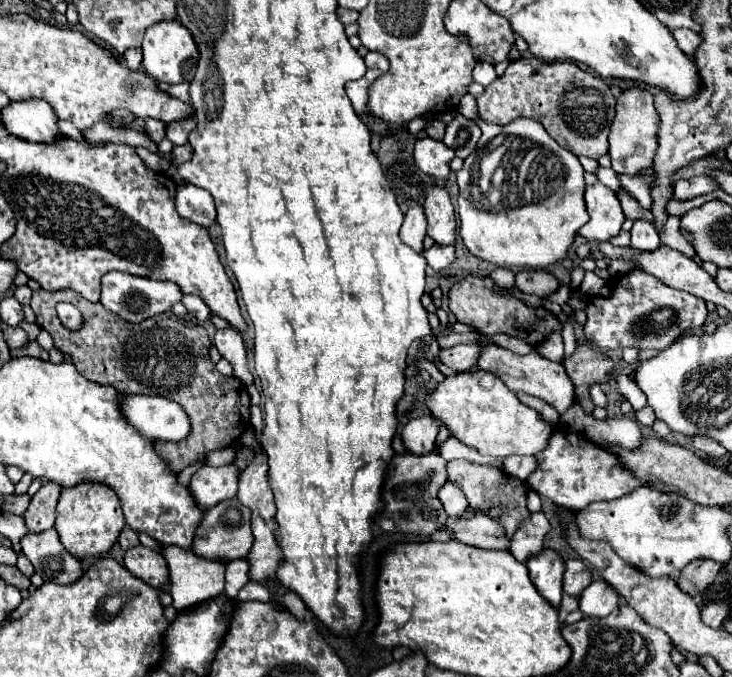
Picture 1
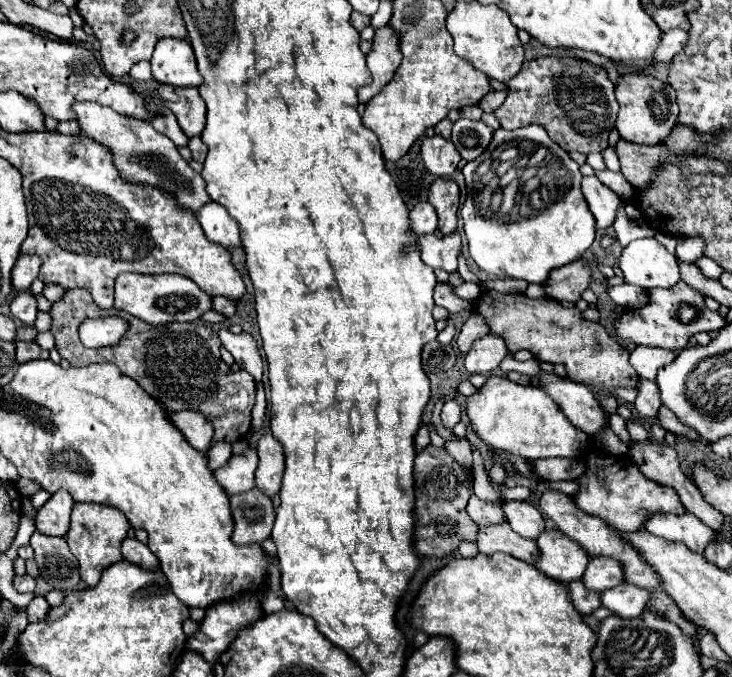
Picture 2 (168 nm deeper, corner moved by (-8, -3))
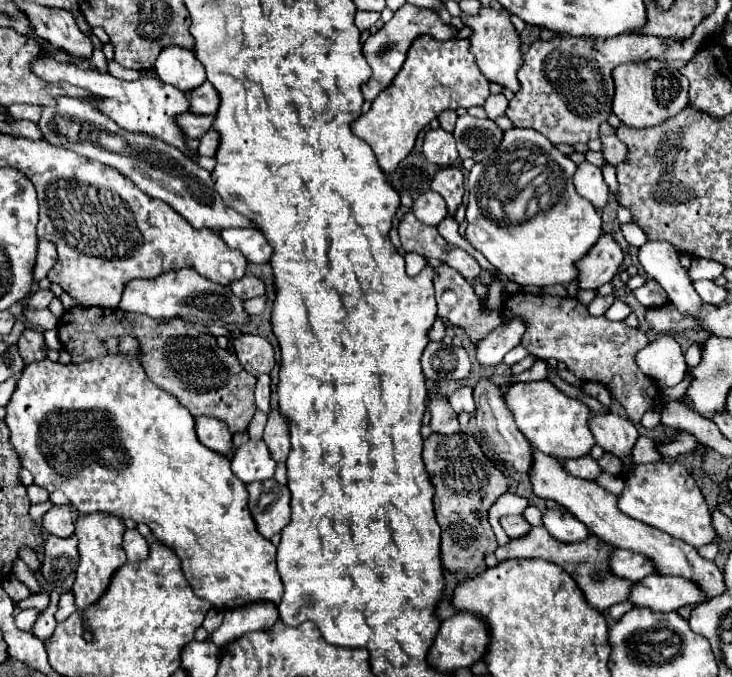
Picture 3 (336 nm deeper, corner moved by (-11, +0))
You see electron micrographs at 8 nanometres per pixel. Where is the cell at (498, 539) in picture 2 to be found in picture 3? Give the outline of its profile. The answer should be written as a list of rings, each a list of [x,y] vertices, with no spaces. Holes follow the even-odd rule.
[[[544,526],[540,528],[532,528],[524,538],[516,538],[506,546],[498,546],[496,550],[496,558],[502,560],[522,560],[522,558],[542,558],[548,562],[558,564],[560,568],[564,568],[574,580],[576,584],[582,588],[586,600],[600,612],[606,612],[610,606],[618,604],[618,602],[626,602],[628,600],[628,590],[632,590],[632,582],[624,580],[624,578],[616,578],[616,574],[612,574],[612,570],[608,570],[608,554],[614,550],[612,544],[602,542],[596,536],[588,536],[584,542],[578,544],[564,544],[558,542],[556,538],[552,538],[548,534],[548,530],[544,530]]]

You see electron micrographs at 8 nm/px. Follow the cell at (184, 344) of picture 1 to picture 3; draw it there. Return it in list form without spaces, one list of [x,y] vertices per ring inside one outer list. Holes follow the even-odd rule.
[[[74,306],[58,322],[58,336],[62,348],[72,354],[72,362],[80,364],[96,356],[116,354],[118,338],[130,334],[138,338],[142,350],[142,366],[148,378],[178,398],[194,416],[212,416],[224,420],[232,434],[246,432],[254,412],[254,384],[256,378],[240,366],[234,352],[220,348],[216,338],[202,324],[192,324],[182,318],[154,320],[146,314],[122,312],[120,308],[84,308]]]

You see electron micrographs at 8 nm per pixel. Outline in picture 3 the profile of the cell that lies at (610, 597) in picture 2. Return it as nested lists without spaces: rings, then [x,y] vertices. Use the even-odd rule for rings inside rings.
[[[652,574],[640,582],[634,584],[632,594],[630,594],[630,602],[636,606],[646,606],[654,612],[672,612],[678,610],[682,606],[696,606],[700,602],[704,602],[704,590],[700,590],[700,586],[696,586],[696,582],[688,582],[686,578],[664,578],[662,574]]]

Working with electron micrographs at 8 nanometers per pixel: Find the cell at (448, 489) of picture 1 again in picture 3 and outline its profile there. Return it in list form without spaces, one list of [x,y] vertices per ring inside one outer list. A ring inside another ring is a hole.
[[[502,516],[502,528],[506,530],[506,534],[510,538],[520,538],[520,536],[526,536],[528,530],[532,526],[528,526],[528,522],[524,522],[522,516]]]

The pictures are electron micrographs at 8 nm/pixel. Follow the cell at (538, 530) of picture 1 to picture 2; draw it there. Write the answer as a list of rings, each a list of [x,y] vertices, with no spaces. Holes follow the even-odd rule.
[[[507,501],[503,505],[507,521],[513,531],[527,539],[537,539],[545,531],[545,519],[539,509],[535,509],[529,501]]]

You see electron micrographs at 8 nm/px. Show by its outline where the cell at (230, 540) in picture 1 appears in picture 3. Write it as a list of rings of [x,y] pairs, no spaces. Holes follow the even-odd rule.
[[[274,478],[264,482],[250,482],[250,512],[256,520],[258,532],[264,538],[280,534],[290,520],[290,490],[284,484],[278,484]],[[260,500],[264,500],[264,510]]]

